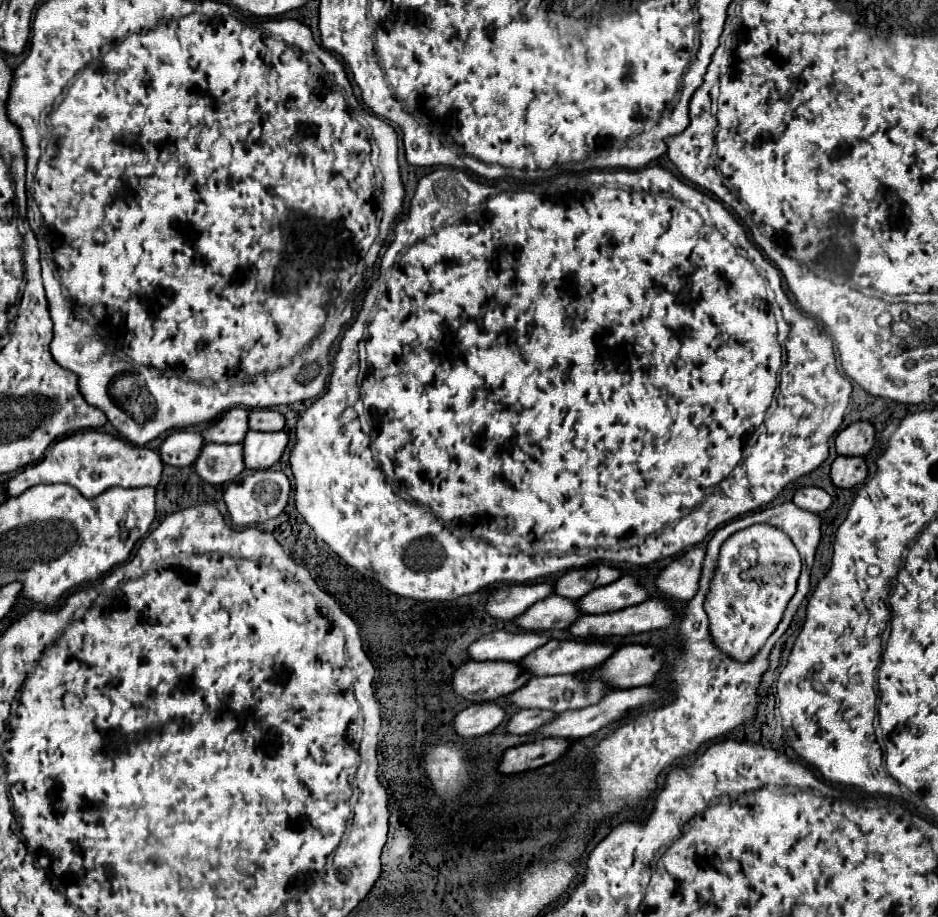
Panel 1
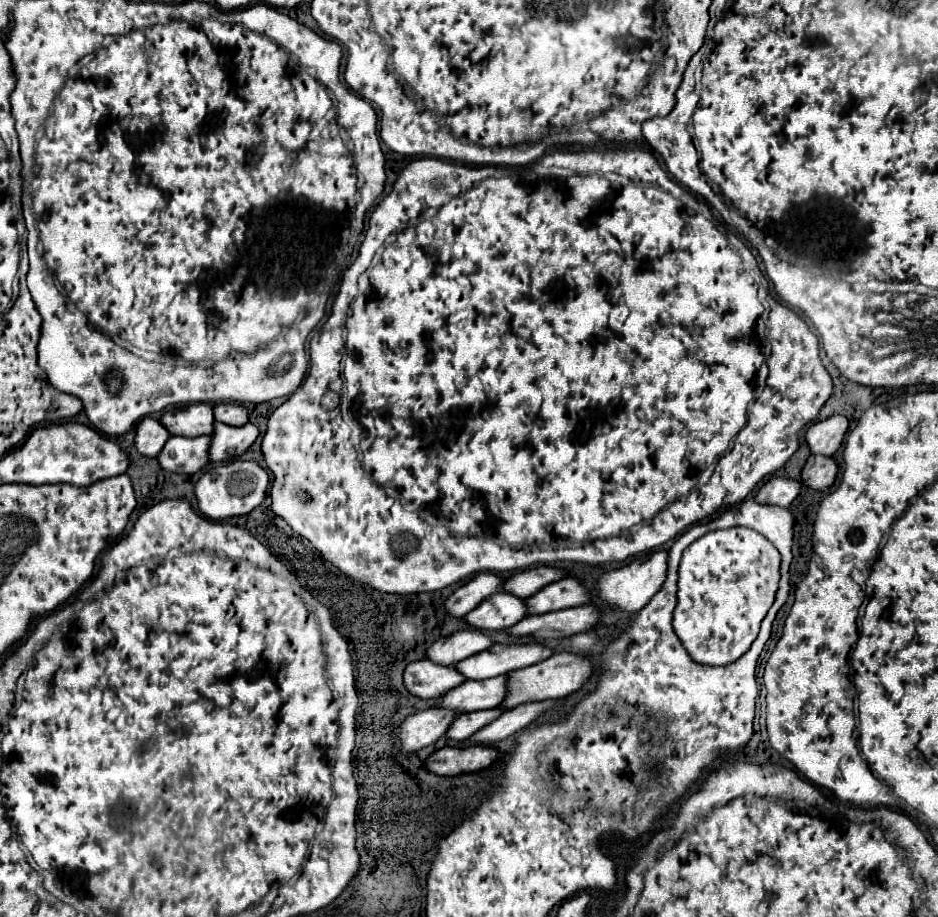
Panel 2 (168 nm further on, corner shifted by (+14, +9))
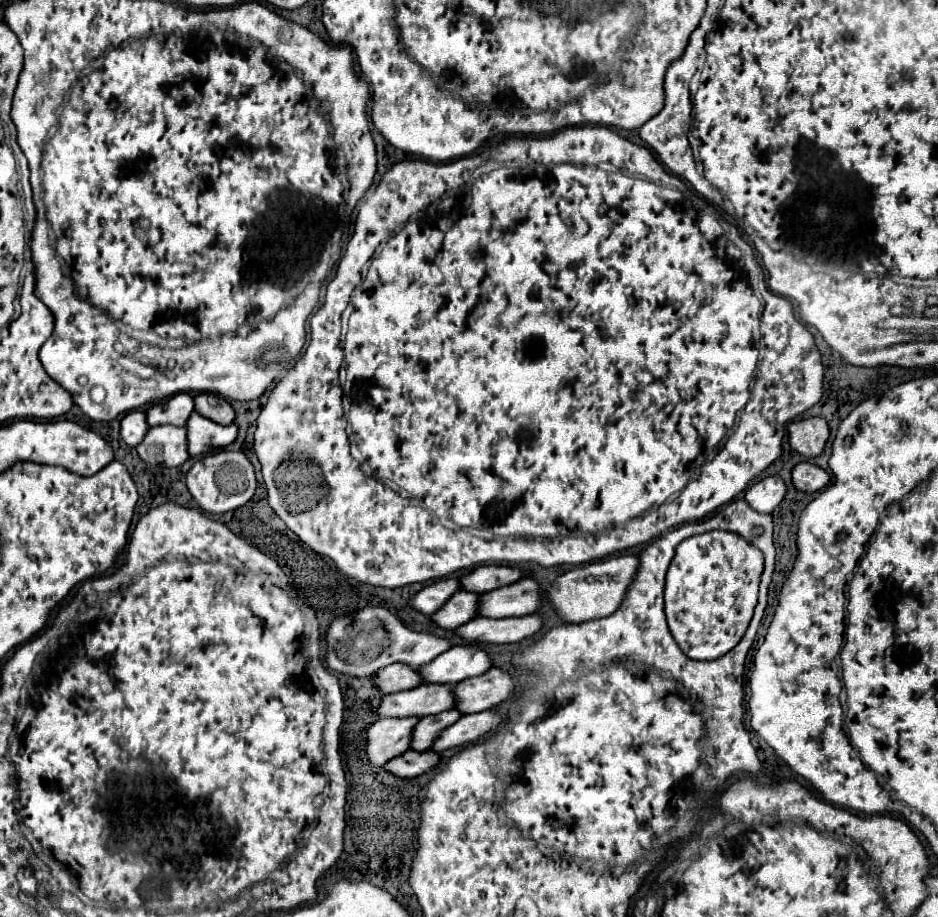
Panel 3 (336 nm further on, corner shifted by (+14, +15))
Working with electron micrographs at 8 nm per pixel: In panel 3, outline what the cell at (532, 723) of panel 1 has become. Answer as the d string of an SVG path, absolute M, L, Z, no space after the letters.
M449 709L445 713L437 713L437 715L429 715L429 717L421 717L413 729L411 749L413 751L427 751L431 747L431 743L435 741L435 737L439 735L439 731L453 725L459 717L461 717L461 713L455 709Z

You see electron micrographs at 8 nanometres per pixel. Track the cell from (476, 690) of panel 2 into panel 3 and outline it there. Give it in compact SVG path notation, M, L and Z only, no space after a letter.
M419 685L409 691L385 695L375 709L377 717L425 717L453 709L449 685Z

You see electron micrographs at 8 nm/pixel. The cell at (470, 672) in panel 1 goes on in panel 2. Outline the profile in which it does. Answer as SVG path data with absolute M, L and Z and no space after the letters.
M431 659L409 663L405 669L405 687L423 699L441 697L453 687L459 687L467 679L457 671L455 665L439 665Z

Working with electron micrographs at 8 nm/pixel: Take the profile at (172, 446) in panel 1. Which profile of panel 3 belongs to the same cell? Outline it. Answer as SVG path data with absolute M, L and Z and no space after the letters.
M131 411L121 419L121 437L129 447L135 447L141 443L141 439L145 437L149 425L145 421L145 413L143 411Z

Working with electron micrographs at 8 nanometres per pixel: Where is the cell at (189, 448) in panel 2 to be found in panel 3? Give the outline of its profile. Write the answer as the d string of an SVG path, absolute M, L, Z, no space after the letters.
M159 425L149 427L145 441L137 445L139 457L149 465L163 465L163 467L179 467L189 459L187 453L187 429L173 427L173 425Z

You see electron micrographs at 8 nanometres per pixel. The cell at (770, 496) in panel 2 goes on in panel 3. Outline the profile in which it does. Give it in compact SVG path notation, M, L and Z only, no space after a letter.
M773 475L753 483L745 493L745 501L749 503L751 509L759 513L771 513L783 501L785 493L787 493L787 487L783 479Z

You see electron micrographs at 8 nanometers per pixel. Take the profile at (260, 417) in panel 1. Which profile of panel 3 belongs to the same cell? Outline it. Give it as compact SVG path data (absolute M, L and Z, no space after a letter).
M197 393L193 397L193 401L195 401L195 411L215 423L231 425L235 419L235 411L233 411L231 403L217 397L215 393Z

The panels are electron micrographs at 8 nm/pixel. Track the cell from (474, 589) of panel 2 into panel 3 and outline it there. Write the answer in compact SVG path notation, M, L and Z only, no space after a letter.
M453 577L441 579L441 581L435 581L435 583L423 587L419 593L415 593L409 599L409 605L411 605L411 609L415 609L419 613L429 615L429 613L435 613L457 591L459 591L457 579L453 579Z

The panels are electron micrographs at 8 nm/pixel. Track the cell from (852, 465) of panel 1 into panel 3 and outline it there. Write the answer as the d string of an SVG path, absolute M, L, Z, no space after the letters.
M803 461L803 463L797 463L791 471L791 477L793 477L793 485L797 491L803 491L803 493L815 493L815 491L821 491L827 483L829 483L829 475L809 463L809 461Z

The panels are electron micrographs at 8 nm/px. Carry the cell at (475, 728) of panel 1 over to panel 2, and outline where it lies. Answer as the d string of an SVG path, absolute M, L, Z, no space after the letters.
M433 707L419 711L411 717L407 717L401 725L401 743L403 751L419 751L431 743L435 743L439 737L447 733L447 727L453 723L453 719L459 713L443 709L443 707Z

